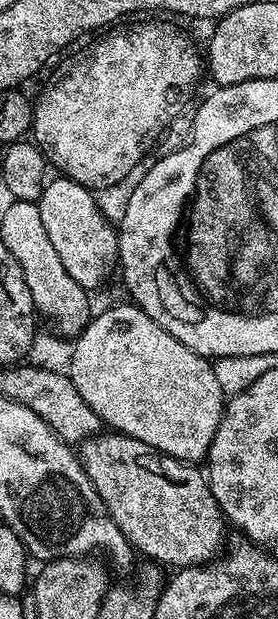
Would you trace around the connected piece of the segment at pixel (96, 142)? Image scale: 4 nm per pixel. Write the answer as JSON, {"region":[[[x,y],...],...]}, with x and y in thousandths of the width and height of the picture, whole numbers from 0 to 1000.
{"region":[[[500,39],[489,42],[489,45],[442,45],[442,47],[439,45],[442,44],[432,44],[424,48],[414,48],[414,50],[432,48],[432,52],[406,53],[403,58],[388,61],[385,71],[356,71],[345,74],[342,92],[335,92],[331,97],[306,99],[302,103],[288,107],[284,116],[234,118],[227,123],[227,131],[219,131],[212,136],[212,142],[162,144],[158,149],[144,152],[140,163],[129,160],[119,168],[119,192],[112,195],[112,213],[119,215],[122,231],[137,233],[140,241],[155,244],[155,252],[165,255],[173,267],[180,267],[180,270],[194,273],[194,276],[201,271],[205,275],[201,279],[245,284],[252,291],[259,291],[263,294],[277,294],[291,300],[306,300],[309,304],[331,307],[353,304],[388,304],[392,300],[406,300],[410,296],[435,294],[450,288],[450,281],[460,281],[464,275],[475,273],[475,270],[489,267],[493,262],[507,258],[507,255],[518,255],[529,250],[529,247],[540,247],[547,241],[554,241],[561,234],[576,231],[579,221],[586,215],[601,212],[601,205],[608,204],[608,197],[615,195],[615,192],[622,192],[626,187],[647,186],[647,183],[655,183],[662,176],[669,176],[658,173],[665,173],[669,168],[683,165],[687,153],[698,152],[701,141],[709,141],[716,136],[716,121],[723,120],[734,121],[737,116],[737,97],[734,92],[723,89],[719,73],[705,69],[705,66],[691,63],[691,60],[676,57],[676,53],[673,60],[669,55],[658,53],[651,47],[626,45],[626,42],[615,39]]]}

